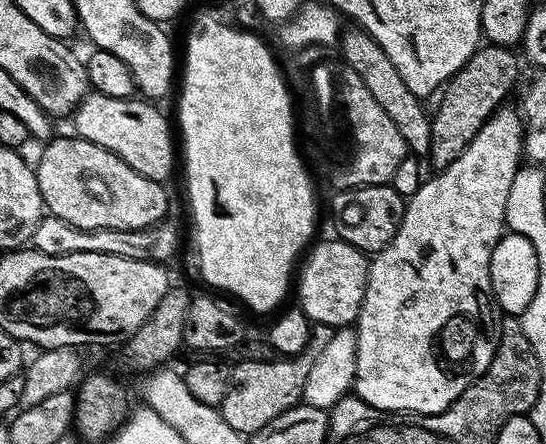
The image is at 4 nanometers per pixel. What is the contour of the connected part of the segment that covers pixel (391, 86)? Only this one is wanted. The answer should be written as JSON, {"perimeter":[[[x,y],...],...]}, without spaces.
{"perimeter":[[[358,26],[343,29],[338,44],[342,50],[342,56],[346,60],[345,65],[358,73],[366,88],[373,98],[378,101],[382,110],[390,116],[390,119],[398,127],[400,135],[406,142],[407,149],[416,156],[426,156],[429,152],[431,140],[431,117],[424,112],[423,101],[410,90],[402,81],[402,77],[394,68],[386,52],[374,42],[371,35]]]}

